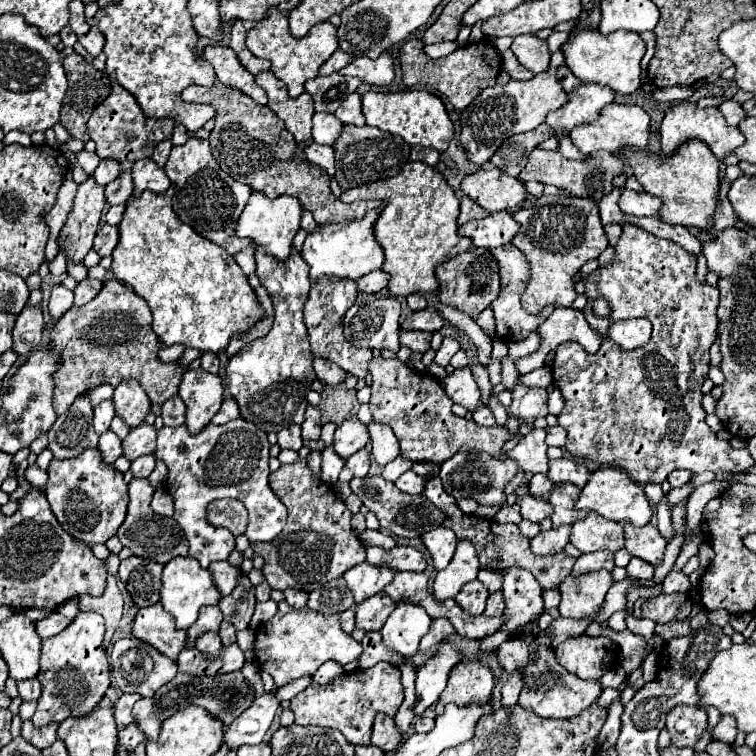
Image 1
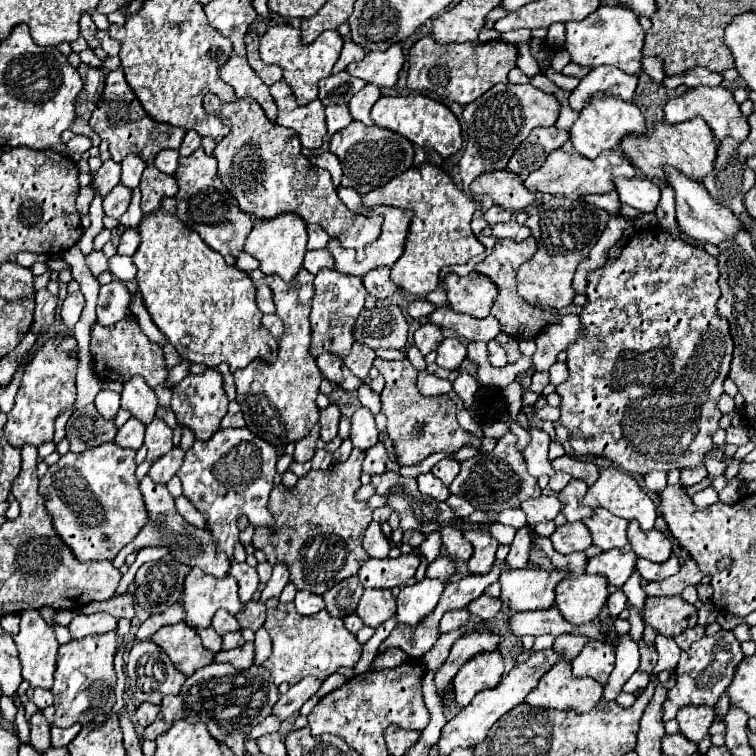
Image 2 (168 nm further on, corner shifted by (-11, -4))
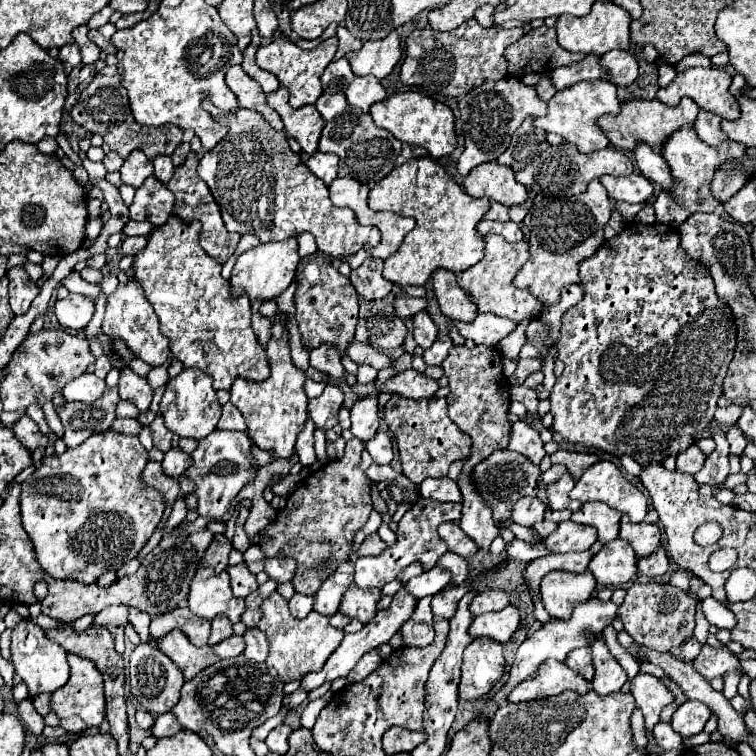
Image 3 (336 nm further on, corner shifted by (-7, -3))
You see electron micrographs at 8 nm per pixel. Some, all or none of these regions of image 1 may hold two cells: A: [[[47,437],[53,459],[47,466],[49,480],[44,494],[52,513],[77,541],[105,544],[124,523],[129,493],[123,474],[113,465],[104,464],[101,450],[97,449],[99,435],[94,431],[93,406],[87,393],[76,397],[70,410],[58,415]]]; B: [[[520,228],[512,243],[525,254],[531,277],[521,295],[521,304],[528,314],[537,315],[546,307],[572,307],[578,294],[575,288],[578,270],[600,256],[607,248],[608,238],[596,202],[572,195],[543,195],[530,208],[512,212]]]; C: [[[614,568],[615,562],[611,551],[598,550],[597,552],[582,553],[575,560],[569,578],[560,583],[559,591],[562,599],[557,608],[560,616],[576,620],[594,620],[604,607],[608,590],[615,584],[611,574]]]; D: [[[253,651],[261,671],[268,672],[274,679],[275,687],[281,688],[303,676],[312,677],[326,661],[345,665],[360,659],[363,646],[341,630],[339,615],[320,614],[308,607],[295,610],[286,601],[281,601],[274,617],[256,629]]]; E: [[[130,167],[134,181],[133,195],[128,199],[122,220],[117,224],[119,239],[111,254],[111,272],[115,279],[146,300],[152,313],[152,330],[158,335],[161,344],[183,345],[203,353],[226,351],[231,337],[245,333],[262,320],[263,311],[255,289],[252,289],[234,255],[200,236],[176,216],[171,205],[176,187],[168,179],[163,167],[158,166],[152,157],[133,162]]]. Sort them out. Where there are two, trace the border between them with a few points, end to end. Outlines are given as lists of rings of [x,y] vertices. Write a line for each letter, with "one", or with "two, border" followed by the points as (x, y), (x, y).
A: two, border (96, 448), (84, 449), (78, 455), (67, 459), (53, 459)
B: one
C: two, border (610, 573), (606, 569), (600, 569), (575, 577), (570, 576)
D: one
E: two, border (171, 183), (161, 194), (145, 190), (141, 194), (133, 195)

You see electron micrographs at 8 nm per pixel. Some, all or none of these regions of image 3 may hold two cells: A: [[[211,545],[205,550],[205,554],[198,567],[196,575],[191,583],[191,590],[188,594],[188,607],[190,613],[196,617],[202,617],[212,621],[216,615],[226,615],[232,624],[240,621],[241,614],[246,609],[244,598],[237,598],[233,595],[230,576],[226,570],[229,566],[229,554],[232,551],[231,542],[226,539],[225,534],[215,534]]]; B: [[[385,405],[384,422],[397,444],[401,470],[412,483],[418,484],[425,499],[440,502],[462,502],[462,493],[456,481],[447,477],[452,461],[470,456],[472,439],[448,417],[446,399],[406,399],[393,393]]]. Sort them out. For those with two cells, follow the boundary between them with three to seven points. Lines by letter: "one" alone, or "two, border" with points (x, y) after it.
A: two, border (200, 566), (210, 566), (216, 573), (222, 570), (225, 571)
B: two, border (446, 476), (428, 477), (418, 484)

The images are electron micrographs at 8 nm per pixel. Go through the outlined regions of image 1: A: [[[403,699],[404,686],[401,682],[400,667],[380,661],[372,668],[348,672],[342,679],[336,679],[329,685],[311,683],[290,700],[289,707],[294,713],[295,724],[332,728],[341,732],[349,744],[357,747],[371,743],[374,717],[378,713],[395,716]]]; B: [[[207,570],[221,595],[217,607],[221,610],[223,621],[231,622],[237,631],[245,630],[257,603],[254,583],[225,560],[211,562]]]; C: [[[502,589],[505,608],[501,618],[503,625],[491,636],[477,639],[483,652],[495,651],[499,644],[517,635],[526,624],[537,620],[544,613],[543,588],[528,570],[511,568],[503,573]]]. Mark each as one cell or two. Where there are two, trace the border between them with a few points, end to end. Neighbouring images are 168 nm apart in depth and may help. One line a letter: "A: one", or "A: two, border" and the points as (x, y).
A: one
B: two, border (241, 573), (234, 588), (227, 595), (221, 597)
C: one

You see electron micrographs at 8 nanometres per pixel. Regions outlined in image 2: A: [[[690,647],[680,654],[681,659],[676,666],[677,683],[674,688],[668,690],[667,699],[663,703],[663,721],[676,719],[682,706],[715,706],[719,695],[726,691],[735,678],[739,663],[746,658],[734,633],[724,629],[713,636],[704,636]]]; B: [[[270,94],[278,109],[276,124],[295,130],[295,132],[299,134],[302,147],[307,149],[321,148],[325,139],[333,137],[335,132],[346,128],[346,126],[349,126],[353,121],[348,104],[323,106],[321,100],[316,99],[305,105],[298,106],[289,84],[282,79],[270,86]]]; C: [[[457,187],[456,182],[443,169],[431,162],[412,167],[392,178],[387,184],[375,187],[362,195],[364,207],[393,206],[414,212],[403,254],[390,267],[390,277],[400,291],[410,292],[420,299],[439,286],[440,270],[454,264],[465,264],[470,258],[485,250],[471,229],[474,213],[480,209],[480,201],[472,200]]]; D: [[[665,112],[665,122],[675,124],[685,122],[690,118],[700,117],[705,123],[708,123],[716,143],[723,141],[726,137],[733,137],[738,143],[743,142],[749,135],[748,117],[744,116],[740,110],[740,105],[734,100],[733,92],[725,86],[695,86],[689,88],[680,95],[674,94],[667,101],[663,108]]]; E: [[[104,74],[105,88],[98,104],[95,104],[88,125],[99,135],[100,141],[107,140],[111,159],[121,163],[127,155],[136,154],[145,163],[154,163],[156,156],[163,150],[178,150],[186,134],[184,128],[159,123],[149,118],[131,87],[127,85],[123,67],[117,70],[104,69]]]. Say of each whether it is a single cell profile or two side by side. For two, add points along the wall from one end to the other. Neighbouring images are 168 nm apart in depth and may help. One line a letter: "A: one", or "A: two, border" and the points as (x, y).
A: one
B: two, border (324, 106), (327, 128), (325, 135), (327, 137)
C: one
D: one
E: one

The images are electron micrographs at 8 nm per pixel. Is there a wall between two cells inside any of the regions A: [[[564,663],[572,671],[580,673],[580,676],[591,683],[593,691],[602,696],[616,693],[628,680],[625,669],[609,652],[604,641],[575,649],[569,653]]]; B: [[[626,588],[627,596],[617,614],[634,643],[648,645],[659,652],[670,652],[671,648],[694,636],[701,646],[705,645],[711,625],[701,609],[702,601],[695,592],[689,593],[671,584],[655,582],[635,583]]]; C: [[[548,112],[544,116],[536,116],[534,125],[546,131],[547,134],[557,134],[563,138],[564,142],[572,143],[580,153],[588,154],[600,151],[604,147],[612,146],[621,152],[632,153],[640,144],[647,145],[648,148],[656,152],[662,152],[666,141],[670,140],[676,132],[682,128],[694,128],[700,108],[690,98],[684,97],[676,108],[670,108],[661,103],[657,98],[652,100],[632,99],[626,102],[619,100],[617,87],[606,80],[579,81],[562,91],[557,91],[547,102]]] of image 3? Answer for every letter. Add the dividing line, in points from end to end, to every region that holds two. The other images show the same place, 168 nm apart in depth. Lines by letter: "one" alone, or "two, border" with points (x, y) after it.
A: two, border (592, 646), (591, 654), (594, 675), (591, 683)
B: two, border (690, 593), (689, 595), (695, 601), (693, 635)
C: two, border (622, 102), (618, 113), (605, 113), (597, 120), (598, 126), (610, 145)

